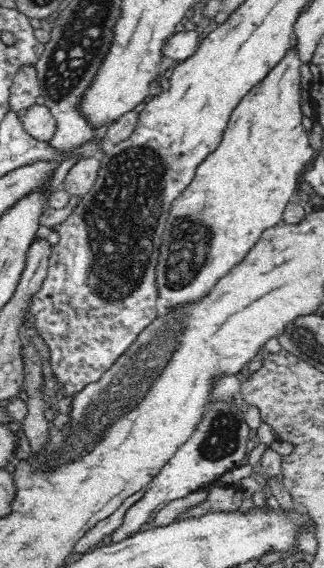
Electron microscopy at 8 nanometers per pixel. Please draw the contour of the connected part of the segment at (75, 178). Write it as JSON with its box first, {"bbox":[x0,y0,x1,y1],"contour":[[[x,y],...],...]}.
{"bbox":[64,157,100,197],"contour":[[[100,157],[78,160],[66,173],[64,190],[77,197],[89,193],[98,177],[99,165]]]}

